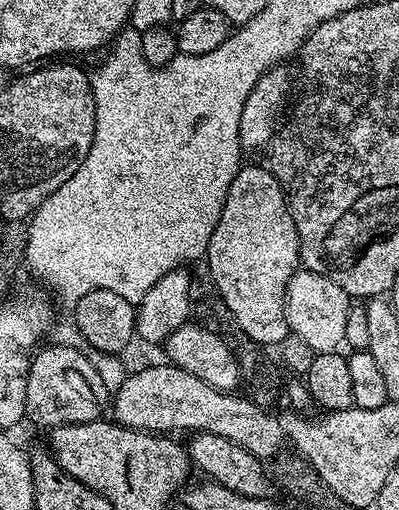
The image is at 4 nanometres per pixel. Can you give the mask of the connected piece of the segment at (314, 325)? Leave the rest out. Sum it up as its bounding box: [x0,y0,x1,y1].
[287,271,353,352]

